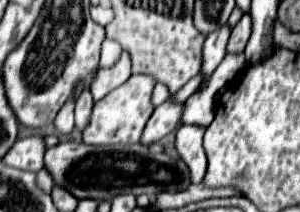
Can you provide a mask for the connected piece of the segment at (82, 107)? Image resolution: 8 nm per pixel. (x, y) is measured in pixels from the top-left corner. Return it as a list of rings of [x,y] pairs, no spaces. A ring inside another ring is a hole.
[[[84,91],[78,101],[76,101],[76,127],[82,129],[90,123],[90,113],[92,113],[92,107],[94,107],[94,101],[92,101],[92,95],[90,91]]]

